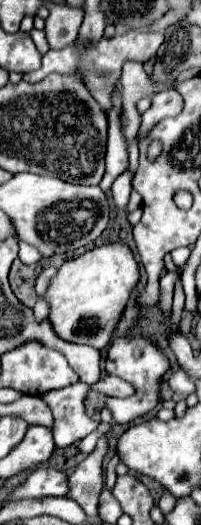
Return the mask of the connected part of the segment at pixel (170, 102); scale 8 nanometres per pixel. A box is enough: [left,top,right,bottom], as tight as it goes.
[139,89,183,139]

